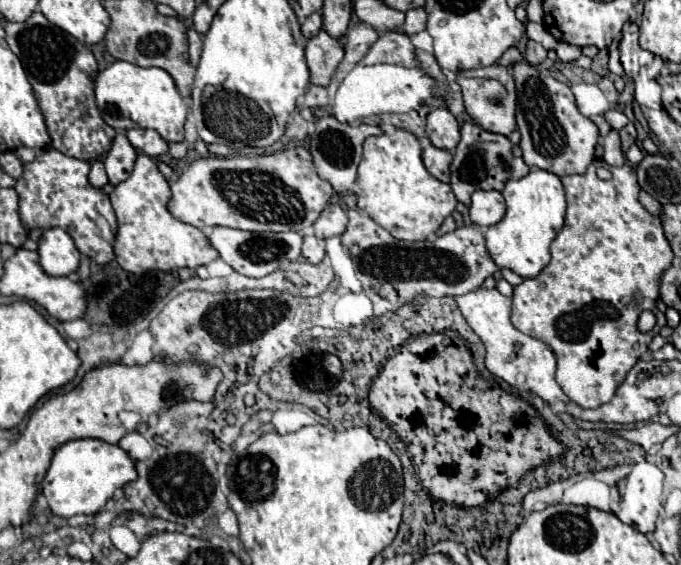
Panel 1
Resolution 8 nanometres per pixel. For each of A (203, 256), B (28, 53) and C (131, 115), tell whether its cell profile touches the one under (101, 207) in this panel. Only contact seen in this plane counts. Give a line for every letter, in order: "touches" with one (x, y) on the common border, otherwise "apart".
A: touches (117, 227)
B: touches (69, 155)
C: apart

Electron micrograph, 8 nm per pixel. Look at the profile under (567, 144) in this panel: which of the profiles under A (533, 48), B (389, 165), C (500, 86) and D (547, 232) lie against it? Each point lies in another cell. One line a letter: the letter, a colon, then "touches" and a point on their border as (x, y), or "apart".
A: touches (531, 63)
B: apart
C: touches (516, 98)
D: touches (547, 171)

